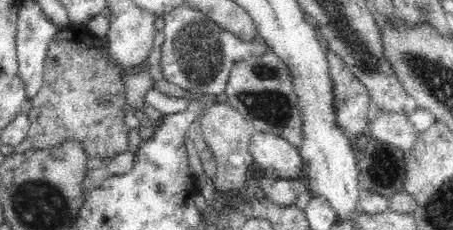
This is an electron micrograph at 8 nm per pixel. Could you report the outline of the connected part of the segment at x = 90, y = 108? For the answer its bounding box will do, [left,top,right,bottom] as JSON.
[30,26,128,194]

